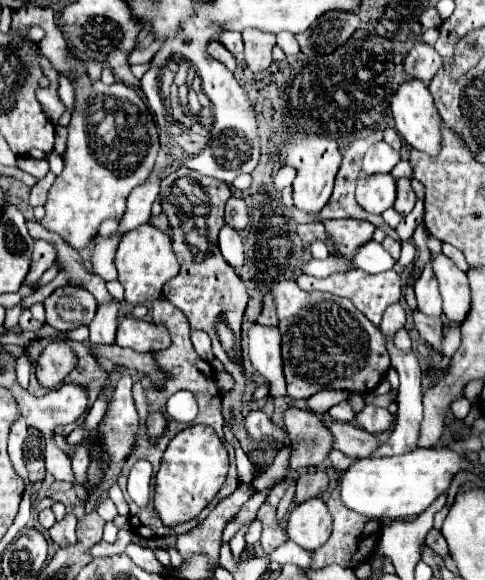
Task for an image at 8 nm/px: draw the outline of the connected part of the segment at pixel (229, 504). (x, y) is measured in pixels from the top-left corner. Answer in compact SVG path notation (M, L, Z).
M241 483L237 490L217 503L217 507L191 531L175 535L177 539L177 551L183 559L189 559L193 553L207 553L211 559L219 557L221 547L221 535L229 519L241 509L241 505L252 495L253 486Z

